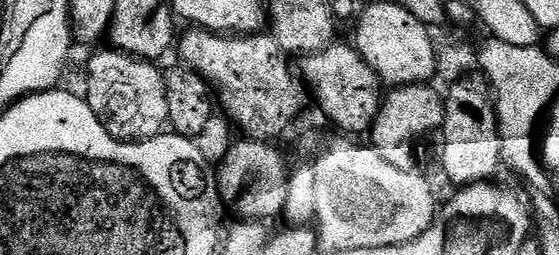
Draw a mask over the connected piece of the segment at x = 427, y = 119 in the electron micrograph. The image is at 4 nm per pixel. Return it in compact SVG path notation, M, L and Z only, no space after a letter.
M431 84L397 86L388 89L382 99L379 115L369 131L369 139L371 138L369 142L382 159L393 164L394 168L414 171L417 166L415 145L426 134L431 134L434 130L436 133L442 127L444 99L432 86Z

